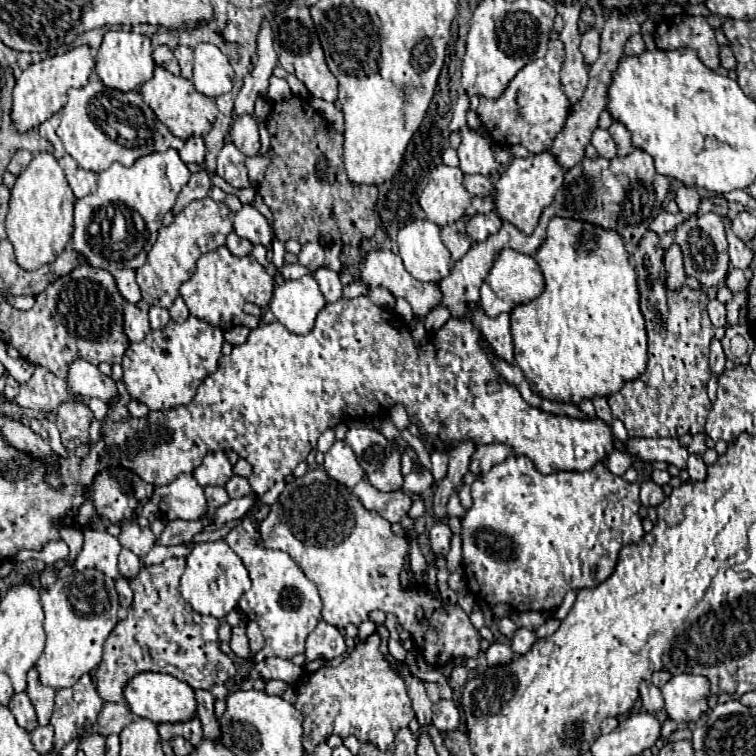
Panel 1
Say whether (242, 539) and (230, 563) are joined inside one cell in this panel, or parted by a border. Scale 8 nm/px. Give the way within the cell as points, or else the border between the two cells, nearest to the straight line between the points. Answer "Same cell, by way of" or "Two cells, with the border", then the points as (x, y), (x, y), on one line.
Two cells, with the border (224, 539), (226, 544), (230, 546), (244, 563), (251, 580), (251, 588), (242, 594), (238, 608)

